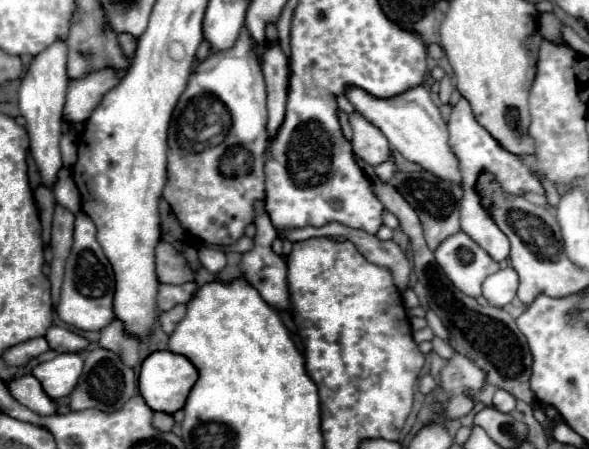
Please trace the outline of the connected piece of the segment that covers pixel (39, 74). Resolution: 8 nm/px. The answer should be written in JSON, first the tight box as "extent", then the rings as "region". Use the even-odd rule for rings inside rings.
{"extent":[19,41,69,187],"region":[[[57,41],[55,45],[51,45],[51,49],[45,49],[43,53],[39,53],[39,57],[35,57],[31,67],[23,75],[21,87],[19,87],[19,111],[25,117],[25,121],[29,119],[27,131],[31,139],[31,155],[39,169],[41,185],[45,187],[55,185],[57,173],[63,167],[59,139],[63,129],[63,105],[65,105],[65,95],[69,85],[65,63],[67,63],[67,45],[63,41]]]}

